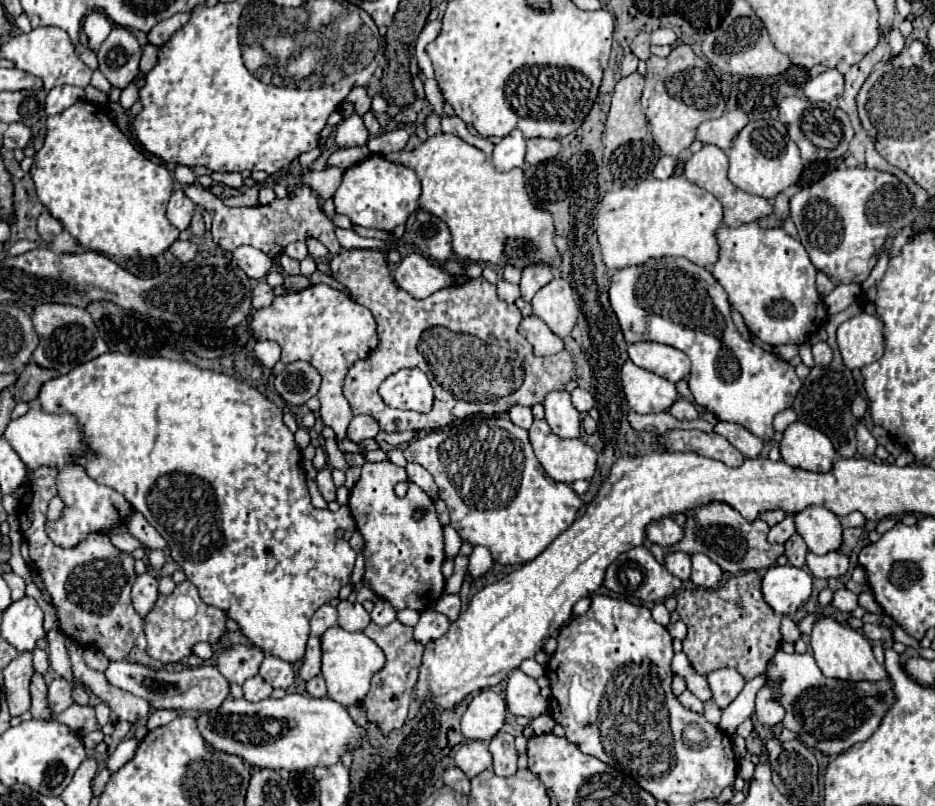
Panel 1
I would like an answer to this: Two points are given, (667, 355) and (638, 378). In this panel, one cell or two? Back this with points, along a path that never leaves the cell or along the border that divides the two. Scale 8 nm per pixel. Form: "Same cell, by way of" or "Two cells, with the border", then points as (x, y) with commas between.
Two cells, with the border (628, 359), (631, 359), (639, 368), (649, 370), (649, 372), (653, 372), (653, 374), (657, 374), (657, 376), (675, 383)

